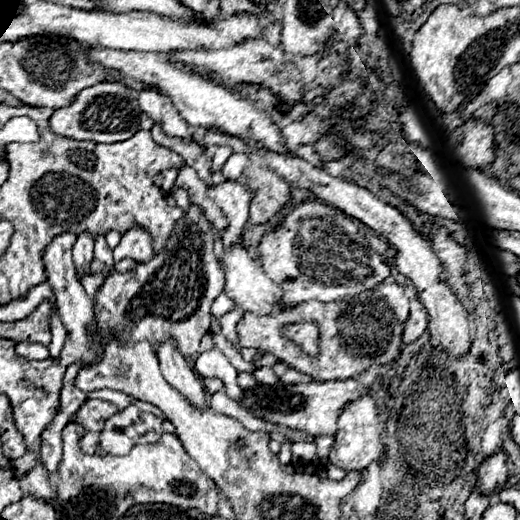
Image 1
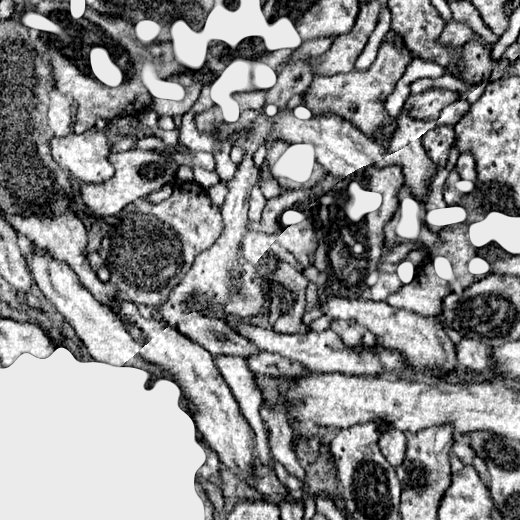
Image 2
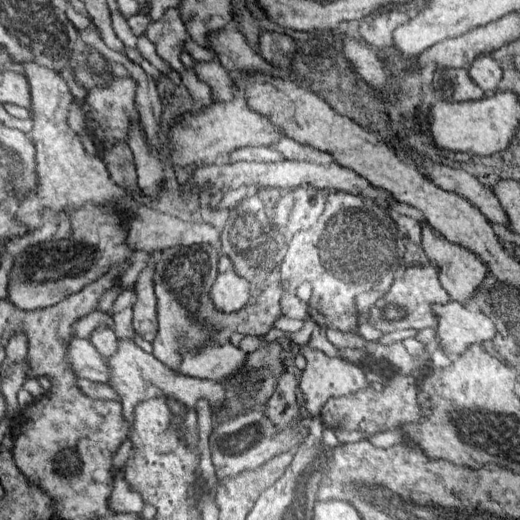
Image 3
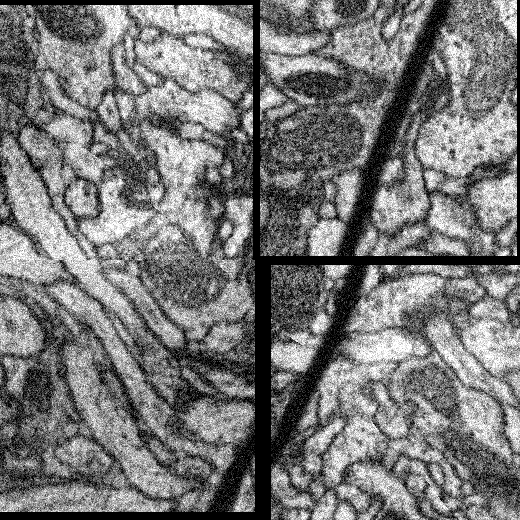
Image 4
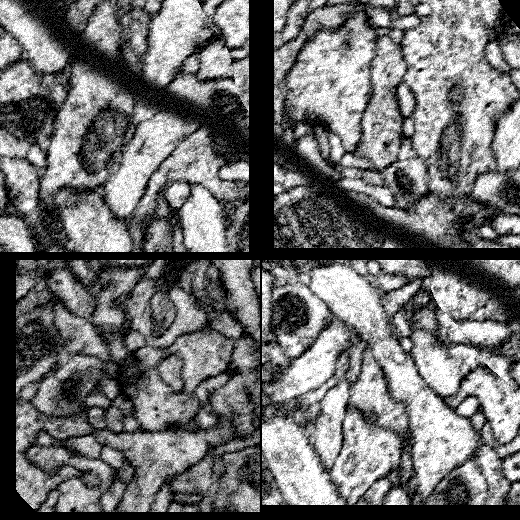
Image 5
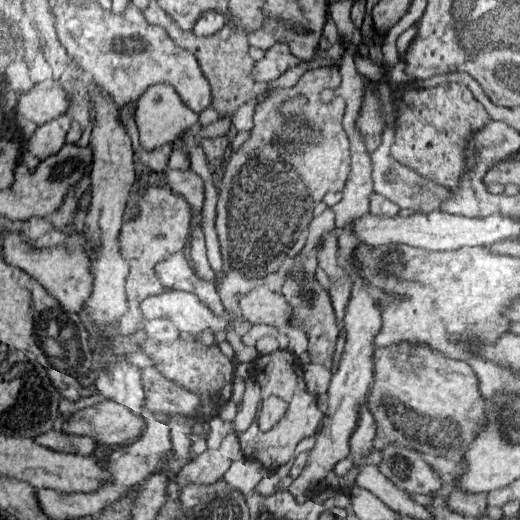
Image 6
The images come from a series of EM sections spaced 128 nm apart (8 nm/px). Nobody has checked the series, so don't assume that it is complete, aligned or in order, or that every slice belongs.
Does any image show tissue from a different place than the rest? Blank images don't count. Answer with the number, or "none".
none

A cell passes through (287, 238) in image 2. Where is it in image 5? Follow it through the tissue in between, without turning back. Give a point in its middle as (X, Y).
(441, 444)

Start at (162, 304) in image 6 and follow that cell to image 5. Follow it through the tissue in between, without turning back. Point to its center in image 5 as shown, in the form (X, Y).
(202, 222)

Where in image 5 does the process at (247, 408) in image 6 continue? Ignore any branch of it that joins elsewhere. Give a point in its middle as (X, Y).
(134, 340)

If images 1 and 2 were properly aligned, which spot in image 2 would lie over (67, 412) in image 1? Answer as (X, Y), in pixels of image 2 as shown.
(367, 41)

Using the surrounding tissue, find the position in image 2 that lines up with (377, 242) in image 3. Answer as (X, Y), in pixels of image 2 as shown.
(124, 250)

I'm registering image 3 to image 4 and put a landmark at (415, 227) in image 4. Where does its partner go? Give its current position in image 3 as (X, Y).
(83, 332)

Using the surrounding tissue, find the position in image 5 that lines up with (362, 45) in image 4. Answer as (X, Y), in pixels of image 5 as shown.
(465, 218)

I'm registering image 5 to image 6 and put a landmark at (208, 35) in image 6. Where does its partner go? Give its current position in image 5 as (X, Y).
(403, 103)

